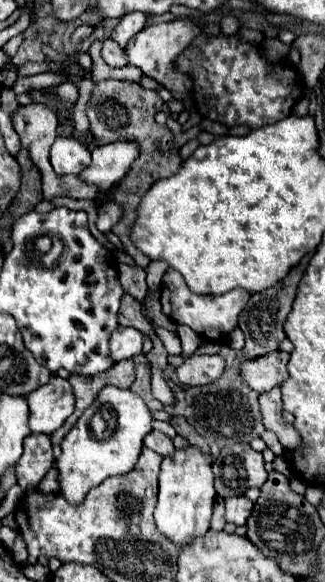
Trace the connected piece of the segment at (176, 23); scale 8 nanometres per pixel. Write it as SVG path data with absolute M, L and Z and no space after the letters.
M174 19L170 23L158 23L158 25L144 27L136 37L128 41L128 47L126 47L128 61L130 65L140 67L142 73L146 73L148 77L162 83L168 91L172 91L176 101L184 101L192 89L190 77L178 71L172 71L172 69L174 69L174 59L192 43L194 37L196 37L196 25L190 19Z

